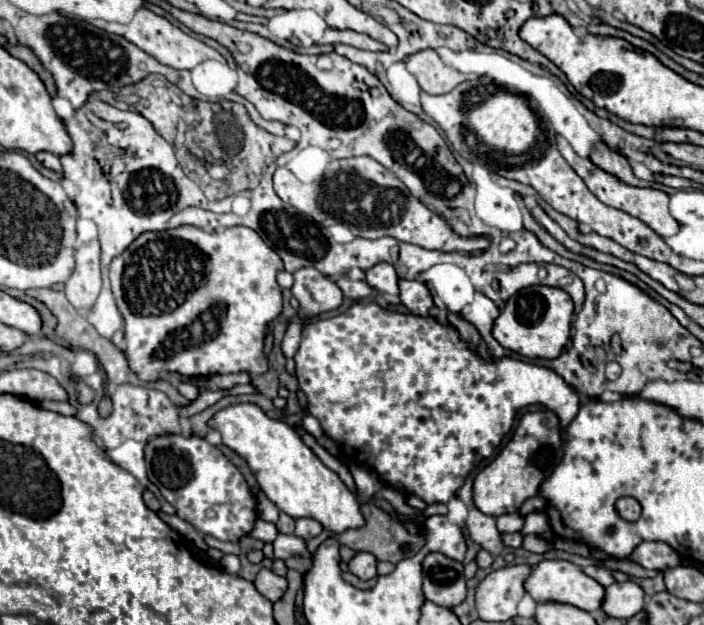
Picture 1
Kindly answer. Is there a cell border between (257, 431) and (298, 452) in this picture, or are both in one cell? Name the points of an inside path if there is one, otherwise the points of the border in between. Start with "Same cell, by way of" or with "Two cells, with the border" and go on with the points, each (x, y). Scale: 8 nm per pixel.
Same cell, by way of (291, 452)

